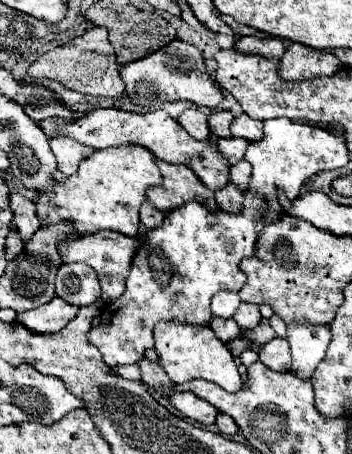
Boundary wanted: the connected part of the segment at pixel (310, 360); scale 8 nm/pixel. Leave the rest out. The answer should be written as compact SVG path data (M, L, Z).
M294 324L288 328L288 338L292 348L292 374L302 380L312 378L312 372L326 354L330 342L328 326Z

